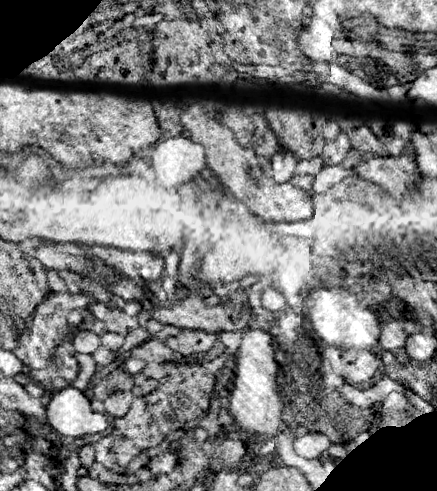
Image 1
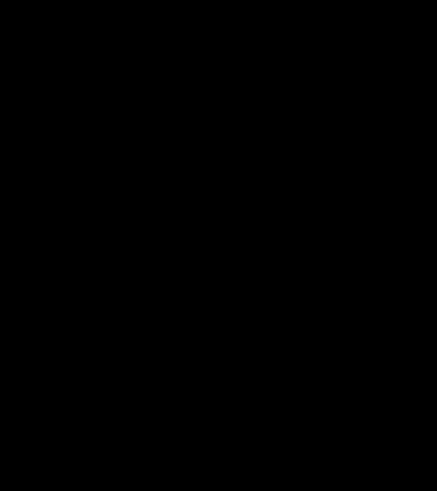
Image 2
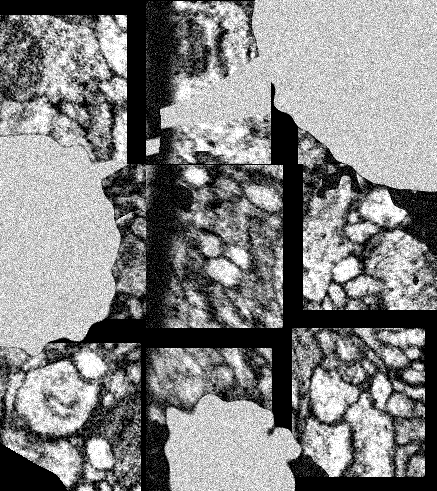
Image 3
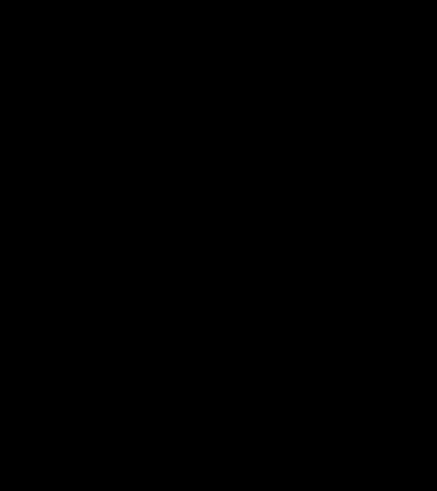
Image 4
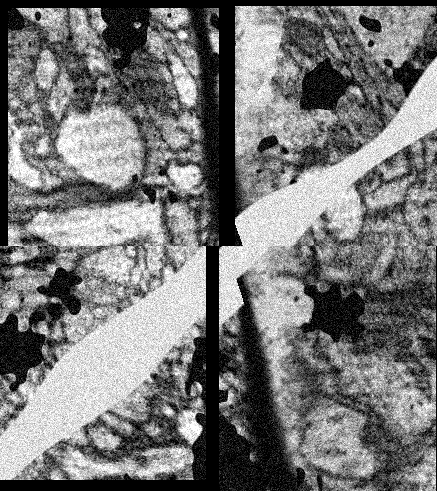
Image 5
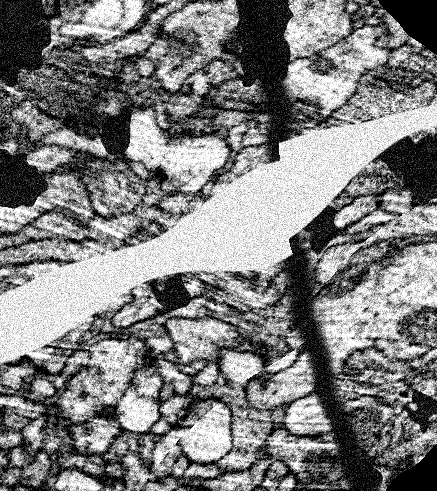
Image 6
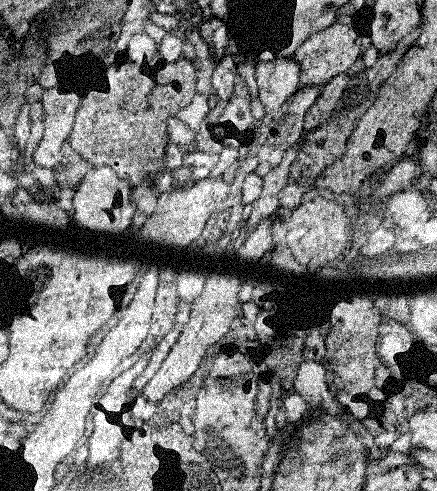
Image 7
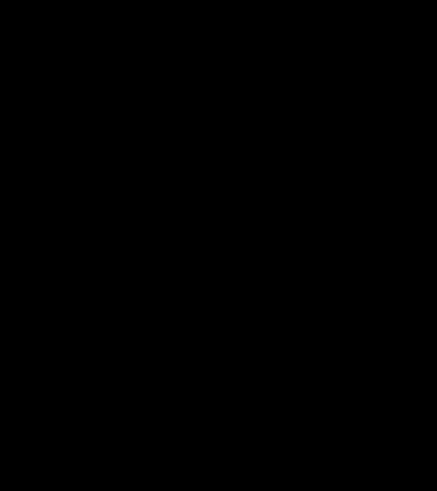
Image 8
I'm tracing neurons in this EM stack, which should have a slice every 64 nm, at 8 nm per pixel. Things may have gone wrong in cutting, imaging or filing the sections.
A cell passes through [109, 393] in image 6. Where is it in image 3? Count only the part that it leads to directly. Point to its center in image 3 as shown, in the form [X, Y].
[327, 341]

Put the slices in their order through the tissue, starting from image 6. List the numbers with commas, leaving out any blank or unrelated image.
6, 7, 3, 1, 5

